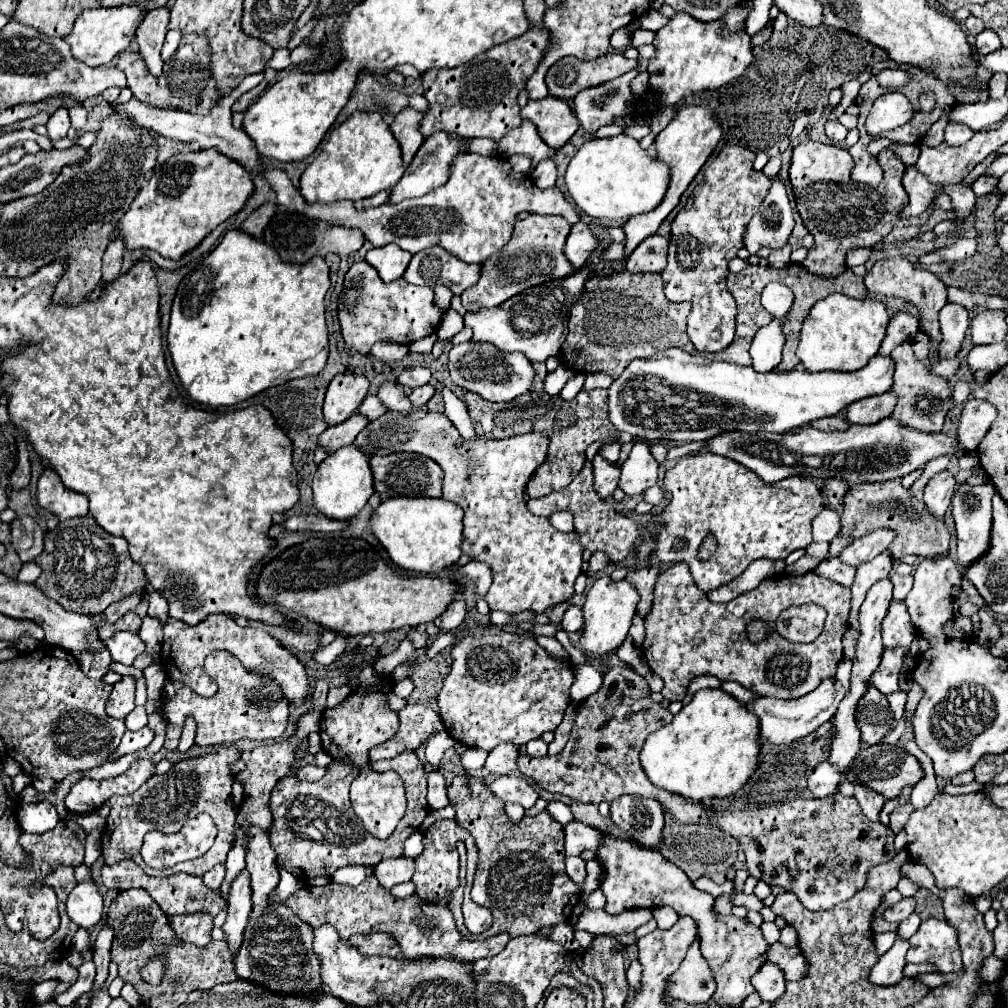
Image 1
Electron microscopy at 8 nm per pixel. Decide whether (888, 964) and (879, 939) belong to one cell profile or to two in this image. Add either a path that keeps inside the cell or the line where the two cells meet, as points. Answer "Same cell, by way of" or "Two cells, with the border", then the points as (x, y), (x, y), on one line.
Two cells, with the border (879, 957), (886, 954), (886, 952), (888, 952), (888, 950), (892, 948), (897, 938)

